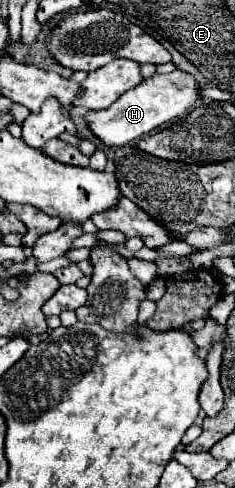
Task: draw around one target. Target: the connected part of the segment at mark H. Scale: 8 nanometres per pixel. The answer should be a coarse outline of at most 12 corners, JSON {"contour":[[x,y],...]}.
{"contour":[[186,71],[152,75],[108,109],[84,115],[90,133],[124,147],[196,107]]}

